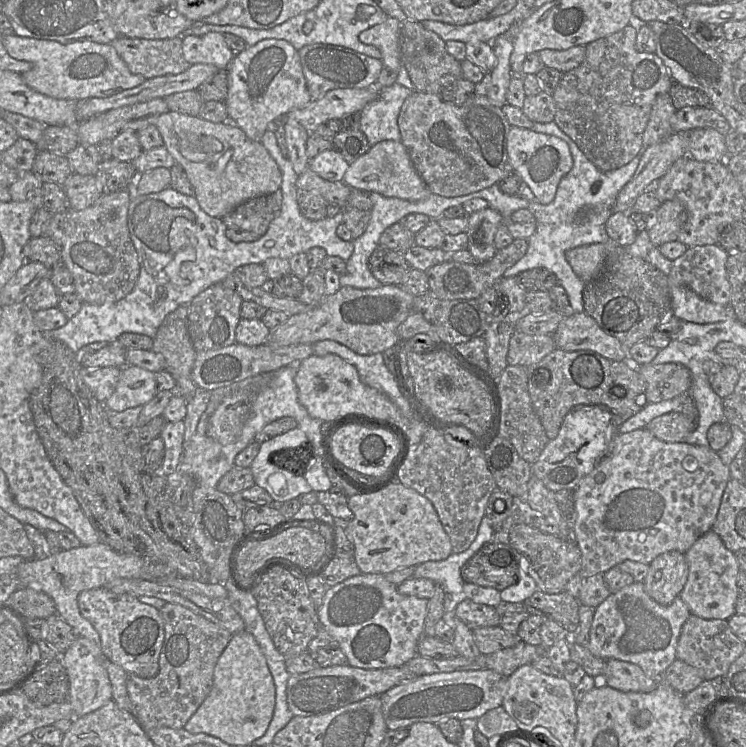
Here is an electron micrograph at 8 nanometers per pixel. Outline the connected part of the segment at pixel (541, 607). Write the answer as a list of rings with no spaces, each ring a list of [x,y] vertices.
[[[537,590],[523,603],[527,613],[554,620],[567,633],[573,633],[578,627],[580,603],[566,591],[547,594]]]

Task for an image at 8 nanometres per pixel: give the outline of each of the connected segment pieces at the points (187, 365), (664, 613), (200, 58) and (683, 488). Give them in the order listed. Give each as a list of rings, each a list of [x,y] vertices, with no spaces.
[[[180,305],[169,313],[153,337],[152,346],[154,352],[163,355],[164,369],[176,381],[176,395],[182,396],[186,401],[194,395],[197,389],[192,379],[196,351],[188,333],[188,312],[189,305]]]
[[[633,582],[617,592],[611,593],[595,608],[588,649],[601,659],[618,659],[638,665],[646,676],[655,678],[659,683],[659,675],[676,659],[676,647],[682,630],[691,612],[680,596],[669,605],[661,605],[653,600],[645,591],[643,582]]]
[[[208,32],[200,36],[183,34],[182,52],[190,65],[212,64],[219,70],[226,70],[234,58],[223,34],[219,32]]]
[[[647,428],[619,433],[609,454],[582,478],[574,490],[571,539],[581,552],[580,573],[589,577],[604,574],[625,560],[650,564],[657,556],[668,551],[686,553],[702,535],[712,529],[730,478],[729,466],[709,446],[664,442]]]

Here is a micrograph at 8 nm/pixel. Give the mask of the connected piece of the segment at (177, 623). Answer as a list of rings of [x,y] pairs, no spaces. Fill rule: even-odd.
[[[166,602],[159,611],[164,625],[159,671],[152,678],[128,674],[126,681],[131,713],[144,731],[163,727],[184,729],[210,693],[214,668],[232,638],[229,631],[180,604]]]

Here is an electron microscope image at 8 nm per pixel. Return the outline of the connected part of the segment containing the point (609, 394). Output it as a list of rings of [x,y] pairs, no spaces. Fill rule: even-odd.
[[[556,348],[538,363],[525,367],[528,368],[528,391],[531,404],[549,440],[557,437],[565,416],[575,407],[604,408],[612,415],[614,425],[620,426],[649,404],[645,380],[628,358],[625,361],[615,361],[591,350],[567,352]]]

